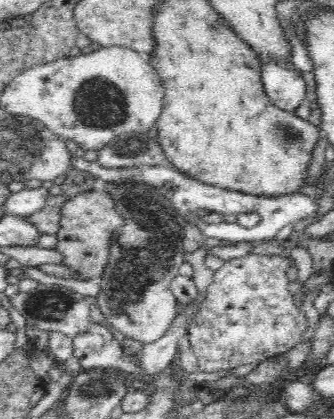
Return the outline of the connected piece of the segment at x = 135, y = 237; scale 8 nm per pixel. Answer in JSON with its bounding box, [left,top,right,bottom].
[96,183,186,346]

